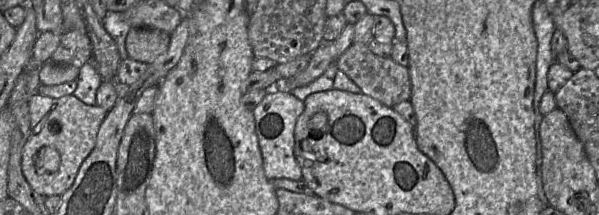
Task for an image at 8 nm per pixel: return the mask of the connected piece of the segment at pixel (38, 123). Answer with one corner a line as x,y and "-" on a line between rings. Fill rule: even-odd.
33,93
28,97
28,105
30,135
22,150
22,173
38,194
45,197
61,196
73,185
81,164
94,149
99,128
108,111
99,105
87,105
74,95
52,98
-
43,147
53,147
59,152
61,162
56,172
43,173
36,170
35,155

